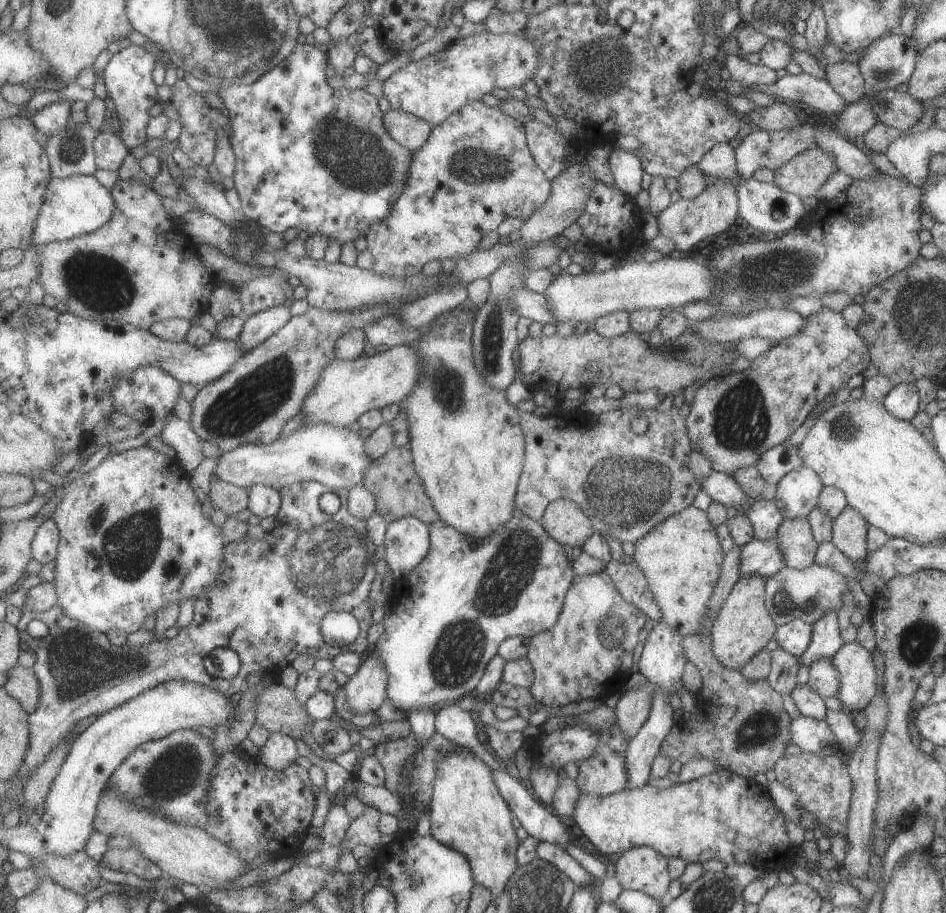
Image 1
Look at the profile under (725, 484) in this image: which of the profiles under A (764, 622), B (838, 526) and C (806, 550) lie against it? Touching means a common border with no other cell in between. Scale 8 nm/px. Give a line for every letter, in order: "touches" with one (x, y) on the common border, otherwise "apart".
A: apart
B: apart
C: apart

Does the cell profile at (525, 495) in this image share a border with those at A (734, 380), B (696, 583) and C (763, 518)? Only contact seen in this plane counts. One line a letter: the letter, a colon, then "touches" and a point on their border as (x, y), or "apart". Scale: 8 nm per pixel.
A: touches (686, 431)
B: touches (662, 519)
C: apart

